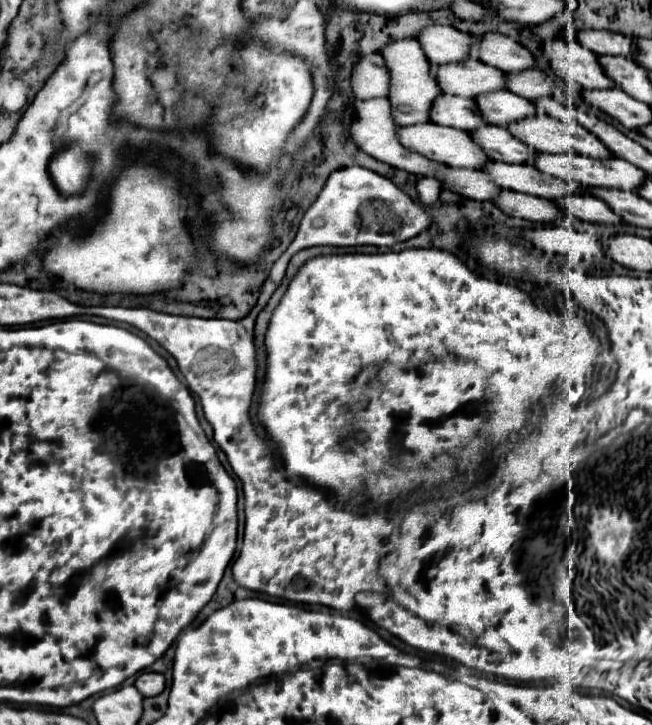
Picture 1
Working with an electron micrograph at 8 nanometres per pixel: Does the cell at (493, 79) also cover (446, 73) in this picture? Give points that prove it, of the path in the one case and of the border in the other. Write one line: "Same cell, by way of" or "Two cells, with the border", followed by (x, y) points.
Same cell, by way of (472, 86)

